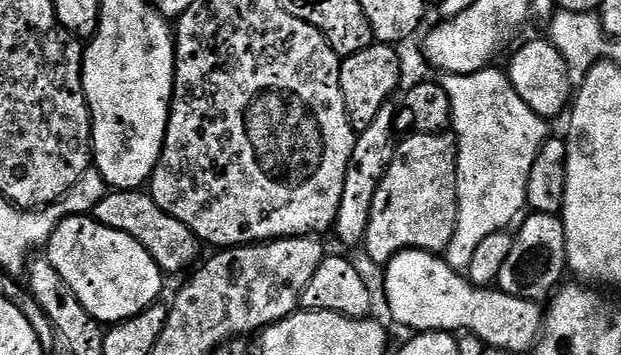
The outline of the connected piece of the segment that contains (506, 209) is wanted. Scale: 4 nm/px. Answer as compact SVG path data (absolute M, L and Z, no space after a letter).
M486 68L471 75L444 73L441 78L449 96L455 141L459 143L457 228L445 257L449 266L460 272L469 268L469 260L473 260L473 252L481 240L498 230L507 230L510 222L524 213L529 172L533 169L533 160L537 160L537 152L541 152L549 137L548 119L537 116L537 112L517 96L504 71L502 74L493 69Z

